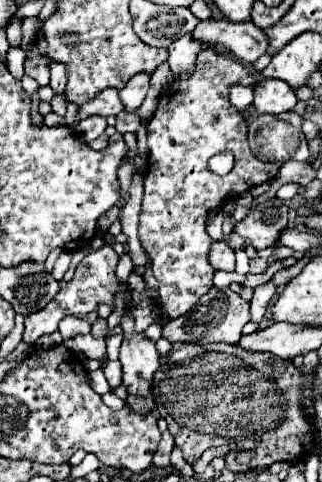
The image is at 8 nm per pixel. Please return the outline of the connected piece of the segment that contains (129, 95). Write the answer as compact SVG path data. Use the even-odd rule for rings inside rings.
M146 74L134 76L134 80L130 80L130 84L126 84L124 90L120 90L120 100L124 104L124 110L136 112L142 106L148 88L150 88L150 76Z

